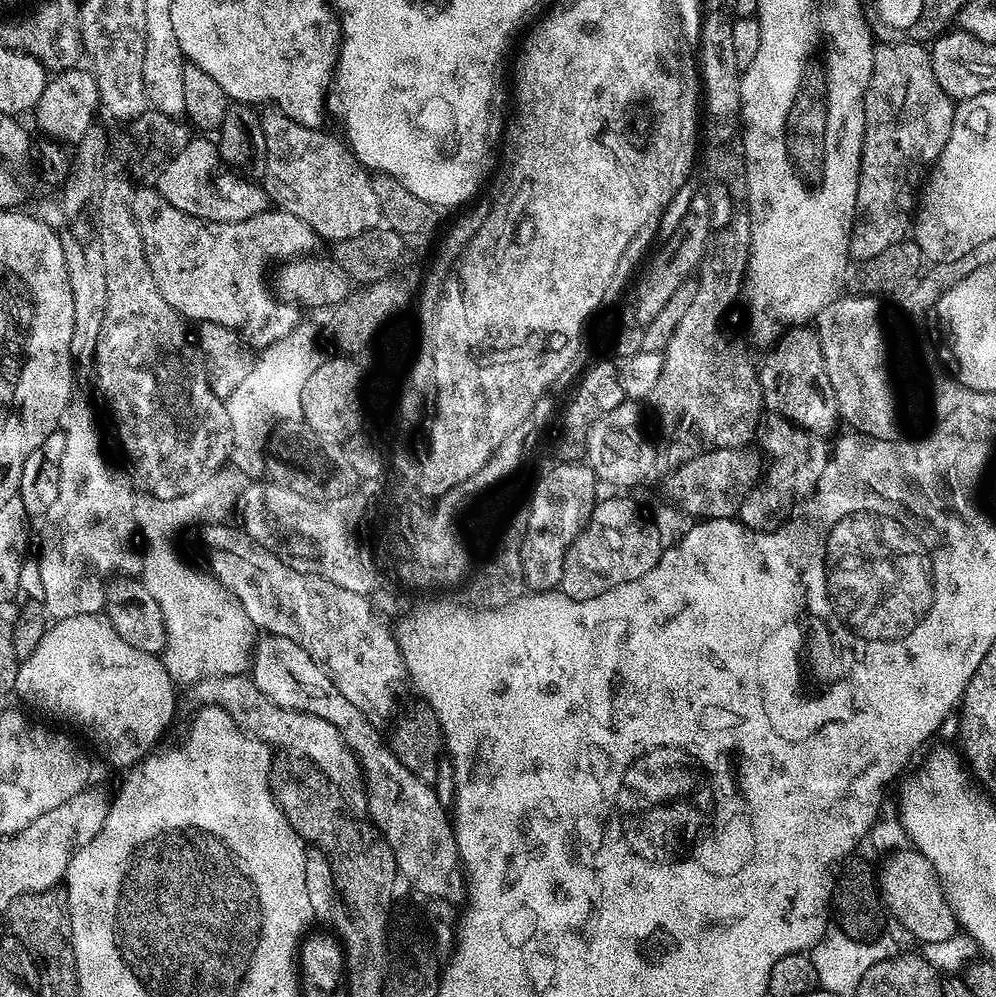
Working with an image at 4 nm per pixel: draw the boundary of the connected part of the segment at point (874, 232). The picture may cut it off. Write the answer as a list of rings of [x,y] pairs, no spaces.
[[[915,42],[903,43],[875,45],[872,77],[864,89],[864,145],[856,213],[848,239],[849,257],[856,262],[882,254],[909,235],[926,170],[942,154],[956,113],[953,100],[934,78],[929,49]]]

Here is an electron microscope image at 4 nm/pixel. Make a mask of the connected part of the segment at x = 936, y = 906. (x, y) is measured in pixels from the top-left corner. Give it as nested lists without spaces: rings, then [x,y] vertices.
[[[910,848],[897,851],[892,859],[894,860],[891,864],[878,876],[881,899],[889,915],[891,917],[893,915],[899,924],[923,945],[942,942],[942,940],[948,940],[957,935],[956,914],[933,864],[920,852]]]

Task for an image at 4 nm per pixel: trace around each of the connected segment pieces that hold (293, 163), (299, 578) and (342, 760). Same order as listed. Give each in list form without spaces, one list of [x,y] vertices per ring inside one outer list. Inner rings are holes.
[[[279,110],[265,111],[260,125],[266,138],[266,170],[262,187],[279,211],[302,218],[321,241],[349,240],[371,228],[381,227],[373,177],[352,155],[347,143],[336,141],[320,128],[302,126]]]
[[[254,543],[247,548],[243,559],[227,551],[214,549],[207,549],[206,556],[207,571],[241,604],[250,622],[261,633],[285,636],[290,638],[290,642],[302,646],[302,650],[306,650],[306,654],[310,654],[314,662],[324,667],[324,673],[332,679],[334,686],[338,686],[338,690],[342,690],[342,695],[354,706],[358,706],[362,714],[371,710],[376,720],[388,717],[388,695],[390,690],[394,690],[394,681],[404,676],[404,668],[400,668],[400,659],[396,657],[396,644],[392,644],[383,626],[376,624],[376,610],[368,596],[344,590],[326,578],[304,573],[298,567],[286,566],[274,554]]]
[[[247,675],[223,676],[207,685],[213,705],[225,708],[235,718],[237,725],[256,736],[273,749],[285,748],[285,753],[301,760],[308,760],[340,791],[351,812],[364,814],[368,811],[368,783],[356,755],[346,746],[346,738],[338,734],[338,726],[298,710],[283,708],[279,702],[266,698],[262,690]]]

